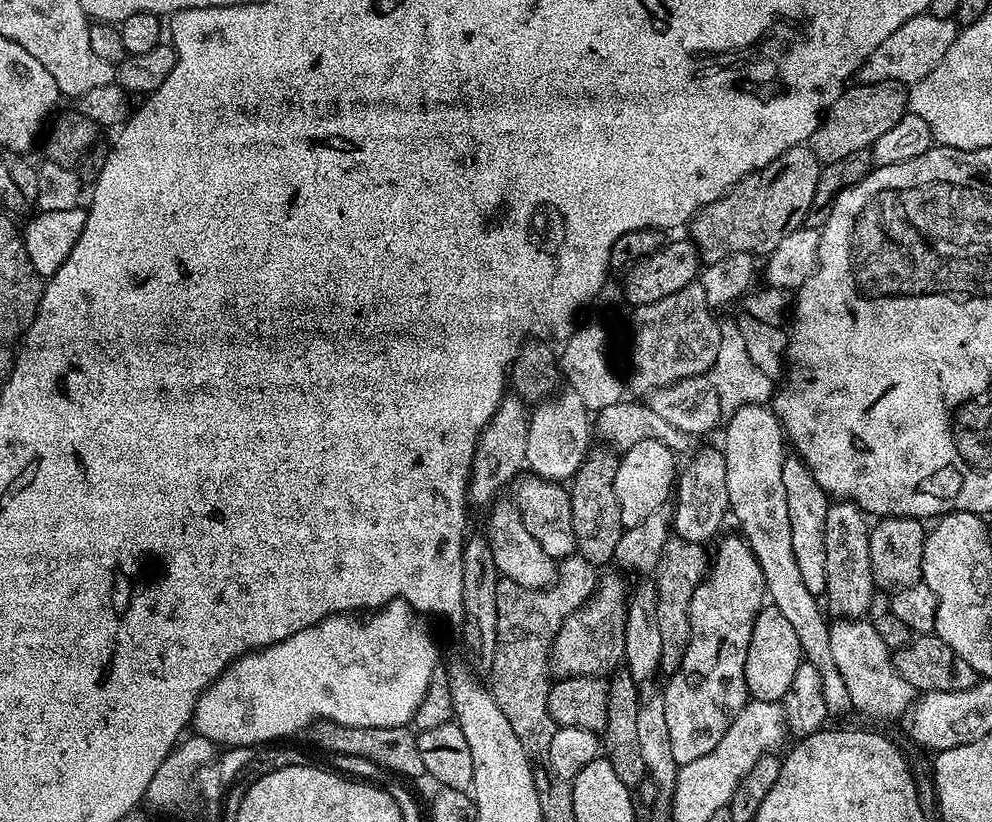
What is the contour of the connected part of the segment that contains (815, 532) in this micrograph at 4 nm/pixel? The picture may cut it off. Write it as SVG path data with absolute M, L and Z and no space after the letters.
M798 454L785 455L782 466L783 489L786 490L787 509L790 516L791 545L803 585L812 593L824 592L826 586L826 510L830 503L829 493L818 486L816 476L804 464Z

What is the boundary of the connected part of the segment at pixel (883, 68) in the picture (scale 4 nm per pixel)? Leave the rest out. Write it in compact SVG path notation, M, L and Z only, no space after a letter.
M921 14L910 18L910 22L902 22L866 62L862 62L858 73L858 80L861 84L873 84L874 82L886 82L887 80L896 80L905 86L917 84L942 58L946 58L946 50L954 42L958 25L955 19L943 20L931 14Z

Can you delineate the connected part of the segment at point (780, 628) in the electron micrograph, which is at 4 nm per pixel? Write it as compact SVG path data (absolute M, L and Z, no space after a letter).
M773 606L761 608L750 634L750 650L746 650L744 673L749 697L762 702L783 701L786 690L790 690L790 681L803 660L802 647L799 646L798 637L785 615Z

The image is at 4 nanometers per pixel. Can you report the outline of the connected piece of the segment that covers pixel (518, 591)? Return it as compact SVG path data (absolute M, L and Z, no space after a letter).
M573 554L559 561L554 586L547 590L518 586L518 582L503 578L497 582L497 648L490 671L490 691L494 702L498 702L498 710L506 714L510 730L514 730L518 742L522 742L522 750L526 750L533 762L547 757L558 727L548 710L552 643L564 620L577 612L595 592L596 572L597 565Z

